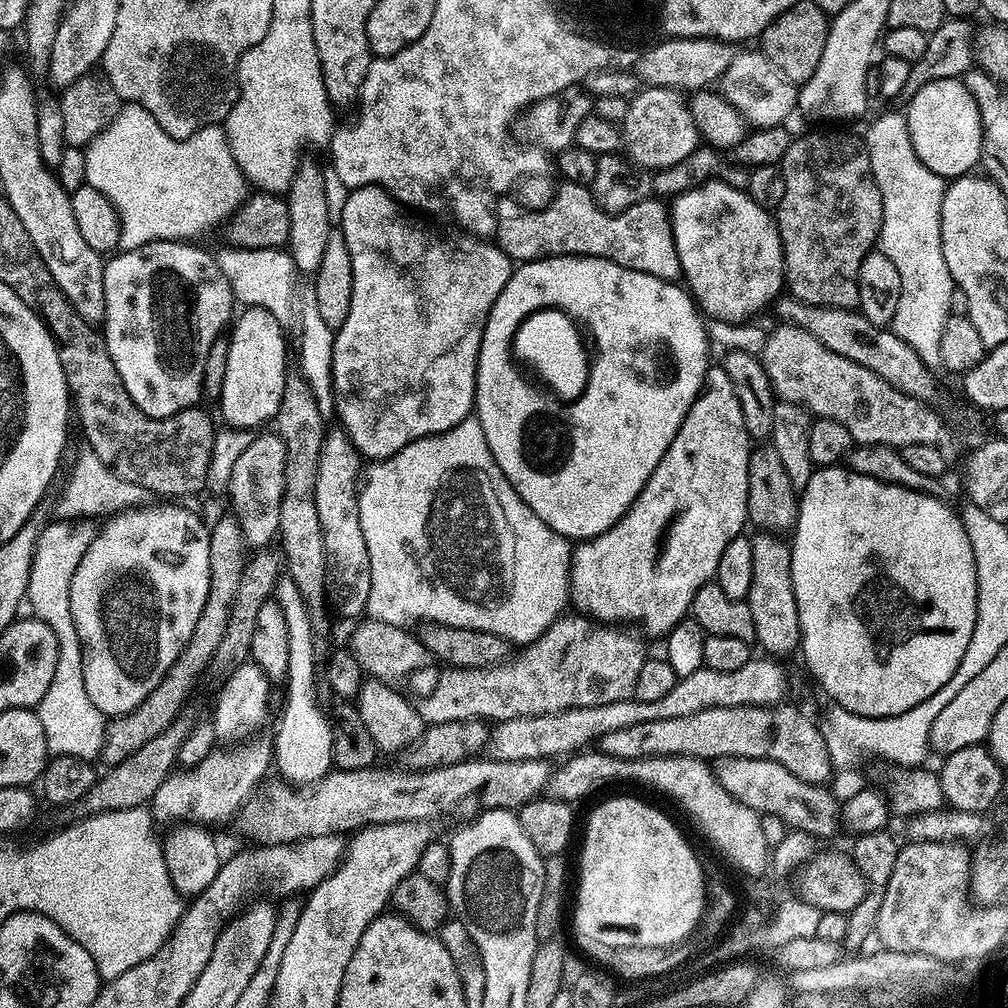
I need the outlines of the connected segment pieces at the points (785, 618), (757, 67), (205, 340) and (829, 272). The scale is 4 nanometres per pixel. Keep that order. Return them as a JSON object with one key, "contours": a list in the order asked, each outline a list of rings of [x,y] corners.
{"contours":[[[[775,531],[757,532],[760,533],[751,537],[750,551],[754,553],[754,574],[750,577],[750,590],[746,599],[750,614],[754,614],[756,644],[768,651],[765,653],[778,656],[780,652],[796,650],[800,642],[798,606],[792,581],[792,546],[787,539],[780,537],[783,535]]],[[[759,50],[737,51],[733,55],[730,66],[720,75],[718,92],[737,111],[745,125],[756,130],[781,127],[784,119],[798,108],[797,85],[791,84]]],[[[153,242],[142,248],[121,251],[104,265],[104,346],[114,362],[114,370],[118,370],[118,378],[122,378],[122,386],[126,386],[128,397],[147,416],[159,420],[201,403],[200,392],[205,391],[204,367],[210,346],[221,339],[224,323],[228,319],[229,323],[234,316],[232,281],[220,269],[219,259],[200,248],[178,247],[182,246]]],[[[820,132],[797,135],[779,166],[786,178],[786,195],[774,209],[774,219],[786,245],[787,291],[792,291],[804,306],[859,309],[860,271],[865,258],[877,247],[884,221],[882,194],[870,166],[868,147],[863,139],[852,136],[823,136]]]]}

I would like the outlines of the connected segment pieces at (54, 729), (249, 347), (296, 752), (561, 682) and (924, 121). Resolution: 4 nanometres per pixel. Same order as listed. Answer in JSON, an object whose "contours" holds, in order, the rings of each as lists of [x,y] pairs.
{"contours":[[[[53,523],[48,528],[43,527],[40,537],[36,539],[36,549],[32,554],[28,574],[27,607],[32,607],[31,615],[44,622],[58,640],[56,673],[50,678],[50,686],[47,687],[46,694],[42,694],[42,702],[36,705],[34,711],[42,722],[46,746],[52,756],[77,756],[79,760],[92,762],[100,755],[106,717],[98,710],[98,706],[94,706],[94,702],[90,702],[86,694],[80,646],[72,626],[72,616],[69,614],[70,582],[84,553],[86,536],[75,532],[69,523]]],[[[251,306],[243,309],[244,313],[237,315],[234,320],[236,326],[228,340],[228,357],[226,358],[226,378],[218,390],[218,396],[224,403],[224,416],[227,422],[235,429],[256,430],[259,424],[275,421],[276,411],[282,402],[284,377],[290,371],[288,365],[288,348],[284,345],[284,328],[275,311],[270,308],[254,308]]],[[[289,580],[277,581],[274,591],[277,598],[277,604],[282,610],[283,617],[286,618],[287,628],[287,645],[290,649],[287,655],[287,673],[288,680],[288,698],[286,706],[280,720],[280,728],[276,734],[276,740],[273,739],[273,759],[275,767],[278,766],[279,775],[286,779],[289,783],[306,786],[320,780],[332,768],[332,737],[333,727],[329,726],[325,718],[322,716],[315,698],[312,696],[314,692],[314,642],[316,642],[315,633],[312,630],[312,623],[306,614],[305,603],[302,602],[302,596],[298,592],[298,588]]],[[[571,615],[557,618],[539,638],[523,645],[517,656],[512,654],[481,668],[445,667],[428,697],[419,701],[425,725],[477,718],[505,722],[515,716],[549,716],[567,708],[606,706],[633,699],[646,653],[630,637],[593,626],[581,615]]],[[[942,78],[922,86],[922,90],[914,94],[914,102],[906,105],[906,115],[914,154],[918,154],[934,174],[945,178],[967,176],[975,164],[977,167],[981,163],[984,126],[980,107],[963,79]]]]}

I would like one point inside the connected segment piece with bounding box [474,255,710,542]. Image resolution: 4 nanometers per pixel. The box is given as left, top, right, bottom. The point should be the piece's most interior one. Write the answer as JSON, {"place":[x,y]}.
{"place":[579,462]}

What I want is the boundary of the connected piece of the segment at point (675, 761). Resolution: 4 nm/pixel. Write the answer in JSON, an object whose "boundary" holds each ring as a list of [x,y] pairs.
{"boundary":[[[580,750],[575,754],[569,755],[568,760],[560,769],[553,771],[548,777],[546,792],[553,800],[563,800],[565,802],[577,802],[583,796],[588,796],[591,792],[599,790],[603,784],[616,784],[619,780],[637,780],[640,784],[649,784],[652,788],[657,788],[664,796],[669,796],[690,819],[696,823],[696,828],[737,868],[740,872],[745,872],[748,878],[760,878],[763,873],[770,868],[770,846],[766,842],[766,837],[762,835],[760,825],[761,813],[755,812],[750,806],[742,806],[718,782],[713,769],[705,761],[696,760],[693,756],[645,756],[643,760],[623,760],[607,756],[606,753],[593,750]]]}

